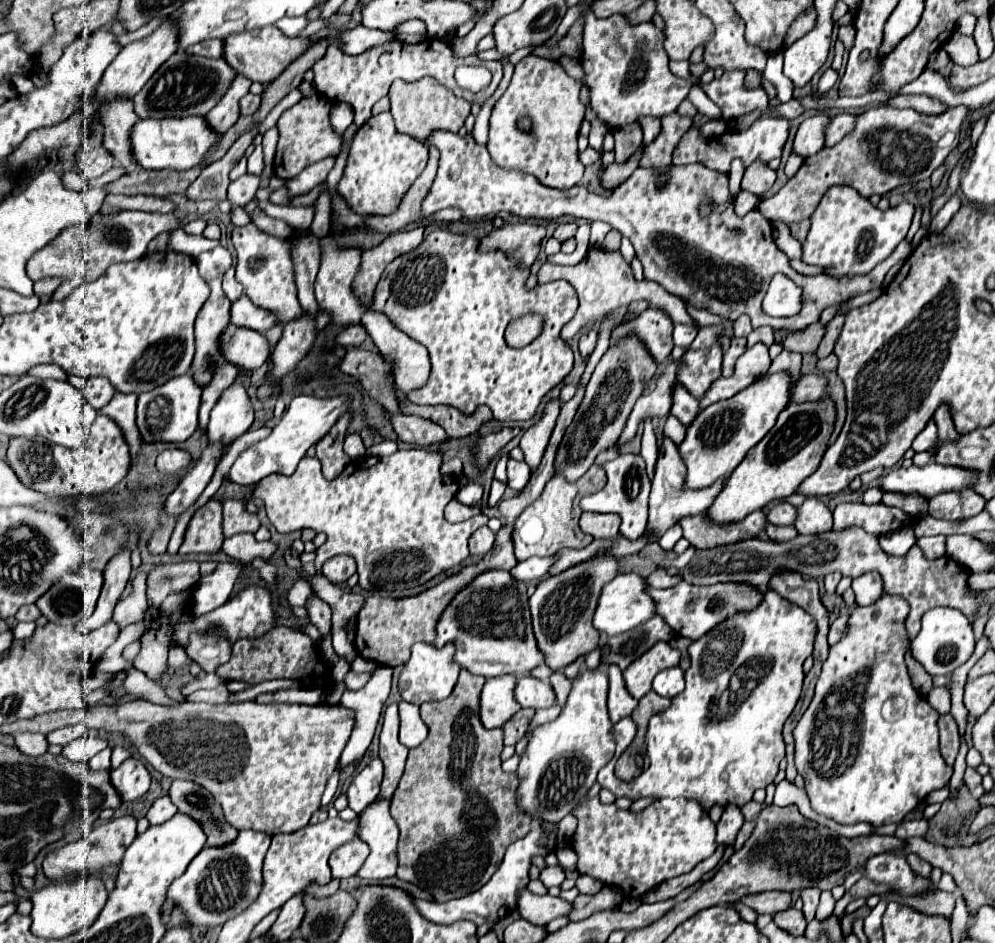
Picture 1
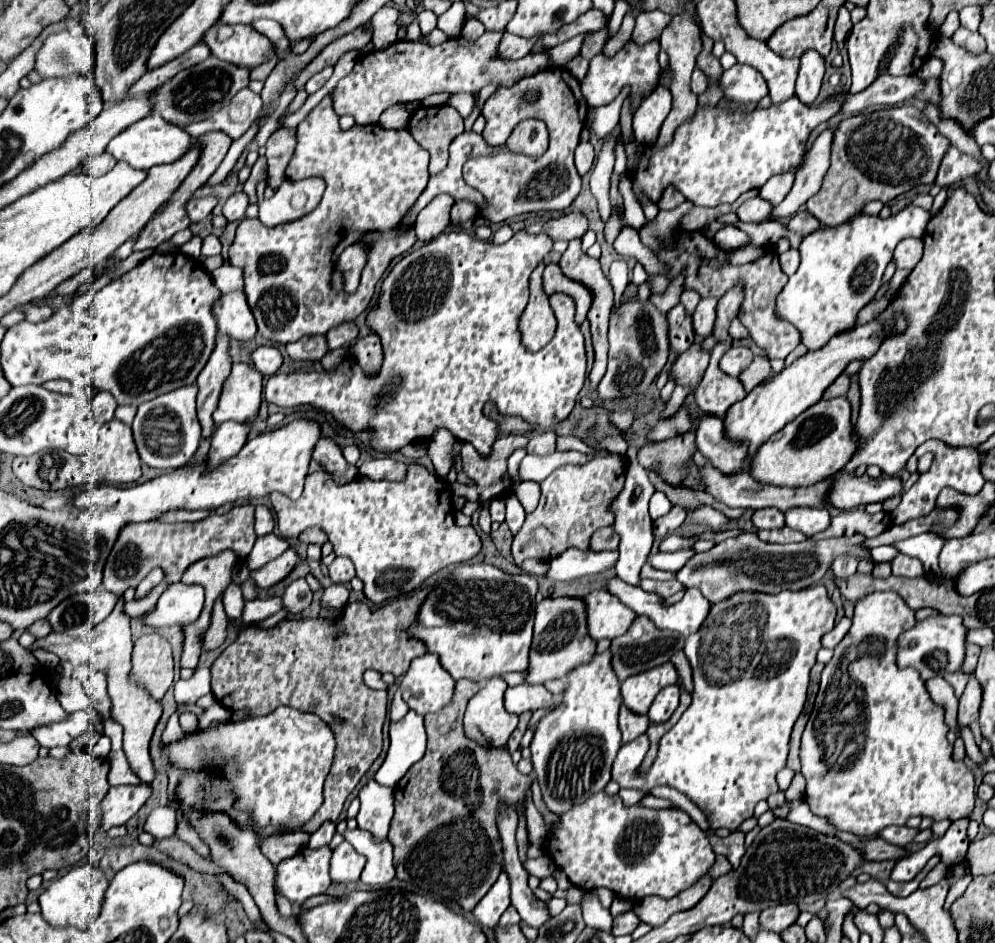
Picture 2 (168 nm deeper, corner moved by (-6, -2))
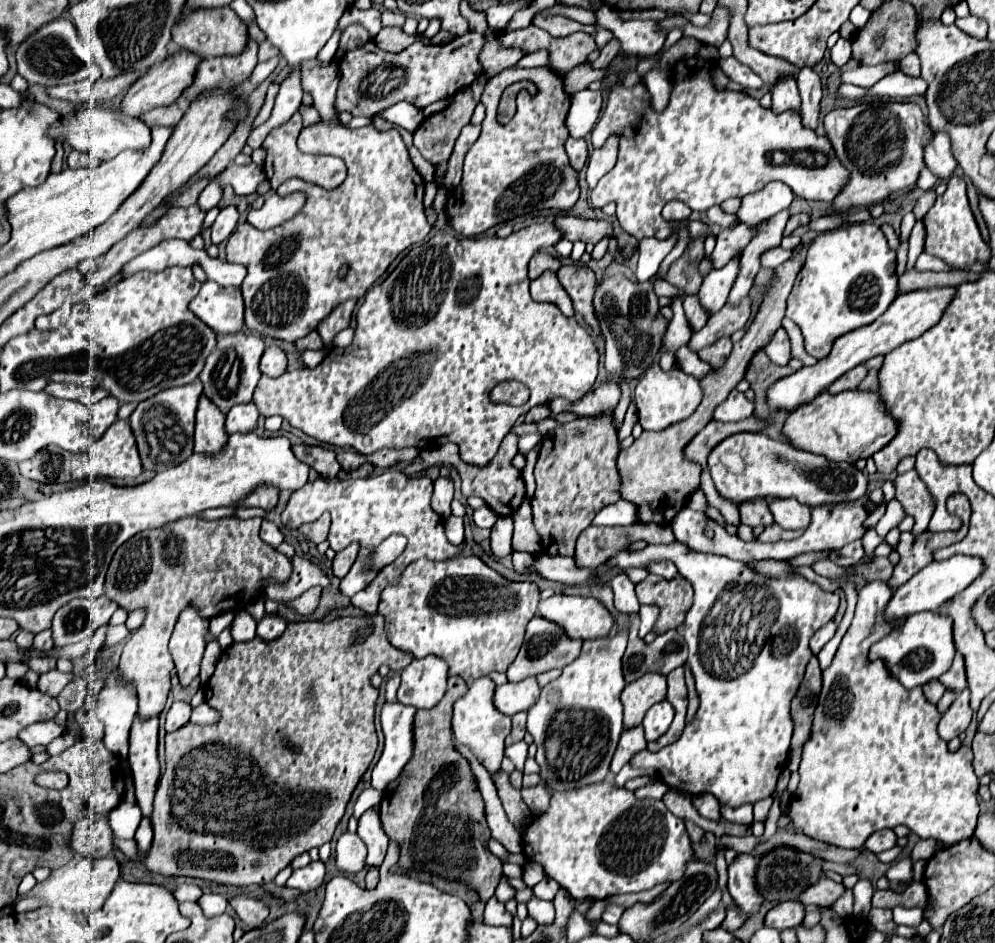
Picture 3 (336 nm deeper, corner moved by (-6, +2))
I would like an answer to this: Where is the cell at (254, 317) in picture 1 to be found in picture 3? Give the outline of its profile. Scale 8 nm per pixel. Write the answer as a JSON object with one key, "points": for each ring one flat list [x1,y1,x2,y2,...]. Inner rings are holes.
{"points":[[206,281,192,299,190,311,216,335,236,333,244,327,244,303,238,287,220,287]]}

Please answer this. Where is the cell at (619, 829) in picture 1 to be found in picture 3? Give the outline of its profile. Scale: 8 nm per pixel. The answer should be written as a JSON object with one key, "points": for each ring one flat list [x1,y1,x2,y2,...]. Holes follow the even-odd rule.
{"points":[[610,781,552,793,548,809,532,817,530,827,524,829,522,847,524,855,542,865,546,877,558,881,558,885,566,889,574,901,600,901,612,895,648,891,664,881,676,881,682,877,688,859,694,855,684,821,674,817,662,801,636,799,632,791,616,787]]}

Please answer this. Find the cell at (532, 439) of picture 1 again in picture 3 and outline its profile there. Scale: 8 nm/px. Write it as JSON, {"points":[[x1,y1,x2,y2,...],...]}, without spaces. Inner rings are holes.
{"points":[[524,499,524,505,520,505,520,509,512,515,514,519,514,537,512,537,512,547,516,551,524,551,530,555,538,555,542,553,540,547,540,535,534,529,532,523,532,511,530,511,530,501]]}

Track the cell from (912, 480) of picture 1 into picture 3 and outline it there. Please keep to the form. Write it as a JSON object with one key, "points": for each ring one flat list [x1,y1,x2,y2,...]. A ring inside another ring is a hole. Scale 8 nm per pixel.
{"points":[[736,433,736,437,728,437,728,441,722,441,716,445,716,449,708,457,708,469,712,475,712,481,716,485,716,491,720,497,740,505,744,501,762,497,762,499,786,499,794,497,804,505,816,507,824,503,840,503,840,501,854,501,866,495,868,479,862,471,858,471,850,463,832,463,826,457,796,449,794,445,788,445,786,441,774,441,766,437,764,433]]}

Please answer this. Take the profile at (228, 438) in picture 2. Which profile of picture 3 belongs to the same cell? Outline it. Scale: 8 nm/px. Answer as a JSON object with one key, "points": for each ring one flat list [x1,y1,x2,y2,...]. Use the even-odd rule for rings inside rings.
{"points":[[252,401,236,405,226,415,226,431,228,433,250,433,256,427,258,417,260,413]]}

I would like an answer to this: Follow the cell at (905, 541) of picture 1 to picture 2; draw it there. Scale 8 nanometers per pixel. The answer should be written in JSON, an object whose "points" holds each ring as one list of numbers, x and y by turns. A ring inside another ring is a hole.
{"points":[[880,545,872,549,872,557,876,557,876,561,890,561,892,557,896,557,900,551,894,545]]}

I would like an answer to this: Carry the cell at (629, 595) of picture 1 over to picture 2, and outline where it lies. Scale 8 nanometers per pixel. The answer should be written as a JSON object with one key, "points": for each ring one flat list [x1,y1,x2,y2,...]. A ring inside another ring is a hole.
{"points":[[606,589,592,591,584,599,588,605,588,633,596,641,624,635,638,617,628,605]]}

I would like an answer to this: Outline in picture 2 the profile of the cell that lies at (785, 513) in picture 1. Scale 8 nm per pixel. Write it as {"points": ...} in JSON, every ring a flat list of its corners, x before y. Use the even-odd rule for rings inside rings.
{"points":[[766,507,766,509,758,509,752,521,758,529,780,529,784,527,784,513,780,509]]}

